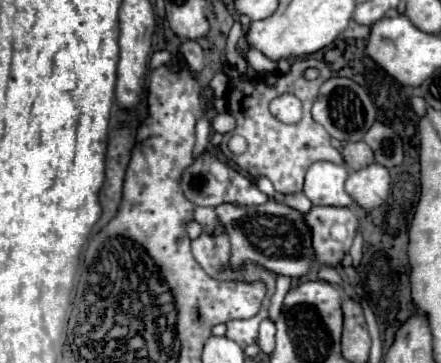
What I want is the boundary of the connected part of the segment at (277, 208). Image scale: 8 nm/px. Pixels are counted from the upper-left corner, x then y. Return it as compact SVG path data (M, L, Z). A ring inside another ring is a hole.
M269 198L261 206L221 204L215 208L215 212L217 212L219 222L225 228L225 234L231 240L229 264L233 270L241 270L245 262L251 262L251 264L263 266L265 270L277 276L289 276L293 280L299 280L305 274L309 274L313 258L315 258L313 234L305 222L305 216L297 212L295 208Z

